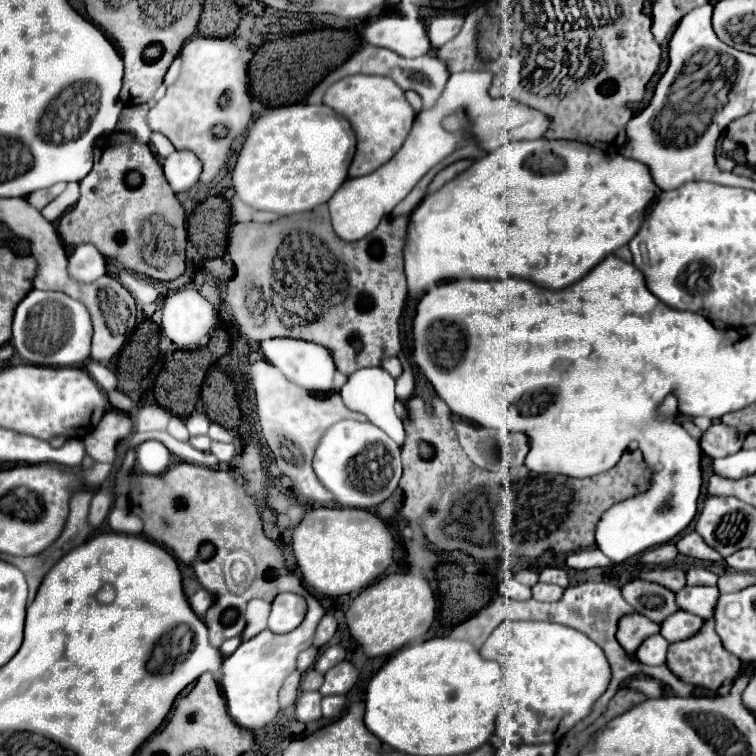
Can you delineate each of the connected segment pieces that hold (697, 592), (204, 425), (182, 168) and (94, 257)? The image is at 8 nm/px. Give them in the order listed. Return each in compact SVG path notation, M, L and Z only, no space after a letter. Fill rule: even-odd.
M686 586L680 592L676 592L676 602L680 604L680 608L704 620L712 618L718 598L720 590L716 586Z
M194 412L192 416L183 418L185 420L186 429L188 431L188 438L182 440L190 443L190 438L196 436L196 434L206 434L208 432L208 426L210 426L210 420L204 412Z
M176 150L164 160L166 180L176 194L188 192L198 182L200 172L202 172L200 160L188 150Z
M92 244L78 246L68 258L68 274L80 284L90 284L104 276L104 272L104 256Z

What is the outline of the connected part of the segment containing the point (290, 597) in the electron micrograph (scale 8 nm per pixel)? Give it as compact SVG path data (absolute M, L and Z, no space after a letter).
M292 592L278 594L272 602L268 628L276 634L286 634L298 628L304 616L306 616L306 600L302 596Z

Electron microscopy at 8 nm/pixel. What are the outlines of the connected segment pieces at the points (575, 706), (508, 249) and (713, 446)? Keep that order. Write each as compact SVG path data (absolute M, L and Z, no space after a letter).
M502 622L490 636L488 640L482 644L480 648L480 656L484 656L486 660L496 660L502 666L502 702L500 702L500 710L498 710L498 720L496 720L496 734L508 742L508 744L556 744L566 732L570 732L580 720L584 720L590 712L594 702L606 692L608 684L610 684L610 664L604 656L604 652L600 650L600 646L596 642L592 642L588 636L584 636L578 630L572 630L568 626L560 626L560 624L552 624L552 622Z
M522 140L522 142L508 142L502 148L486 154L484 158L476 160L468 170L458 174L454 180L446 182L436 194L424 198L418 208L410 214L410 226L408 226L408 240L404 248L404 262L406 262L406 276L408 276L408 296L416 298L420 292L426 290L428 284L440 282L440 280L458 280L458 278L484 278L484 280L496 280L496 278L524 278L528 282L534 282L536 286L558 290L566 288L572 282L580 280L584 274L588 274L596 264L600 264L608 254L614 250L626 246L632 236L638 232L644 214L652 202L652 198L658 194L658 186L654 184L650 176L650 168L638 160L624 158L622 154L606 154L590 144L582 144L576 140Z
M714 422L704 434L702 434L702 450L710 458L724 458L742 448L742 436L736 428L726 426L722 422Z

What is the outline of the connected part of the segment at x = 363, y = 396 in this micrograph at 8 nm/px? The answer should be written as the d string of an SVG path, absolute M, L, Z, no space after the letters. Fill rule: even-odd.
M356 370L348 376L348 382L342 386L340 396L350 410L362 412L372 424L382 428L392 440L402 446L402 420L396 416L396 410L388 408L388 394L382 394L382 382L372 382L372 376L360 376L360 372Z

